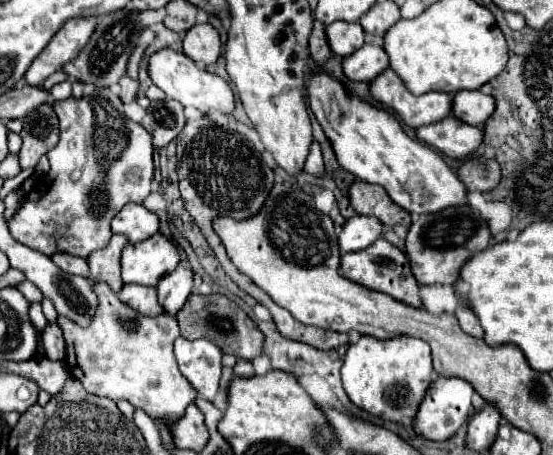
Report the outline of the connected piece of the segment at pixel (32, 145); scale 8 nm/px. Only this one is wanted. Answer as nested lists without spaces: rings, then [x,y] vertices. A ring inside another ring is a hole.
[[[52,101],[36,107],[22,119],[24,127],[20,131],[22,149],[18,153],[22,169],[36,167],[38,159],[46,155],[58,143],[58,117],[54,113]]]

